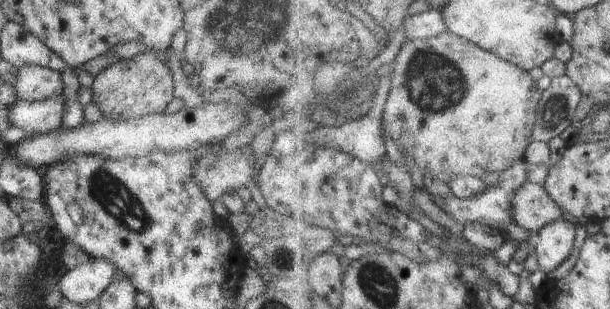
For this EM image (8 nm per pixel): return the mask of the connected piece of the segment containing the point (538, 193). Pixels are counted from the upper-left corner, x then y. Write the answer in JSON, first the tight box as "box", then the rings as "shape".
{"box":[513,182,569,233],"shape":[[[526,182],[513,199],[513,221],[527,231],[538,233],[564,217],[569,216],[551,199],[547,189],[537,183]]]}

